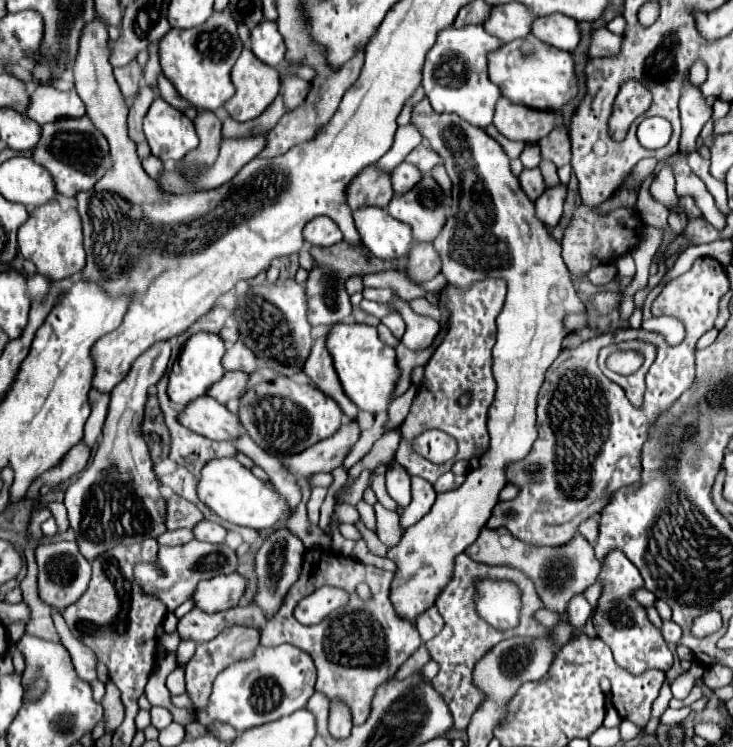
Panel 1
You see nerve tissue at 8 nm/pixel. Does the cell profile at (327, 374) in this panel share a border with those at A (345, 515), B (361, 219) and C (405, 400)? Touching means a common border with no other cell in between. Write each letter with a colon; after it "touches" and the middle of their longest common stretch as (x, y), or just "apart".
A: apart
B: apart
C: apart

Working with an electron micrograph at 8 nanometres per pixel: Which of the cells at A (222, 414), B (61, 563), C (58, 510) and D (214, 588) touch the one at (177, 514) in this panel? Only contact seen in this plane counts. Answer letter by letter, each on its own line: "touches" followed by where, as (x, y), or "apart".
A: apart
B: apart
C: apart
D: apart

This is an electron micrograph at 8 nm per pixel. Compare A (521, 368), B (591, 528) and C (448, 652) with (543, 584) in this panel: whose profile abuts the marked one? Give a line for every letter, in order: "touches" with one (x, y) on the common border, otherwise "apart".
A: touches (475, 539)
B: touches (585, 538)
C: touches (511, 566)

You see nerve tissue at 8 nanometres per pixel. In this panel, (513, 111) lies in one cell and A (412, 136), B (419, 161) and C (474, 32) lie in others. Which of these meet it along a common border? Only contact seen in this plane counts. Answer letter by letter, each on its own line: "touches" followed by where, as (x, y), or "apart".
A: apart
B: apart
C: touches (494, 109)

